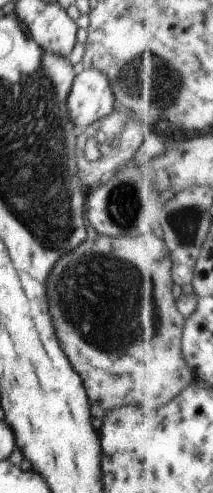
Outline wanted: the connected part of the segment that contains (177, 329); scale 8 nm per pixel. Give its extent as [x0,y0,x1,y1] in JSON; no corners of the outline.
[47,232,195,413]

